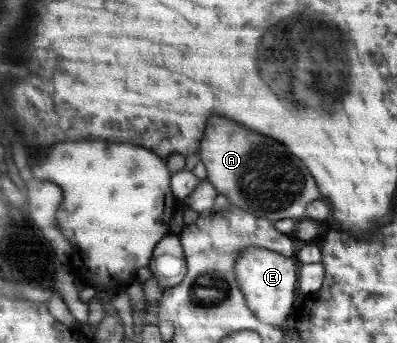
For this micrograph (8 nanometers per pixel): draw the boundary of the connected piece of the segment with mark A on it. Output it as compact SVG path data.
M212 116L212 124L208 124L208 134L202 140L198 153L208 172L206 180L214 185L219 195L254 216L273 222L282 218L301 220L308 203L320 198L314 178L296 156L274 140L250 132L230 120Z

